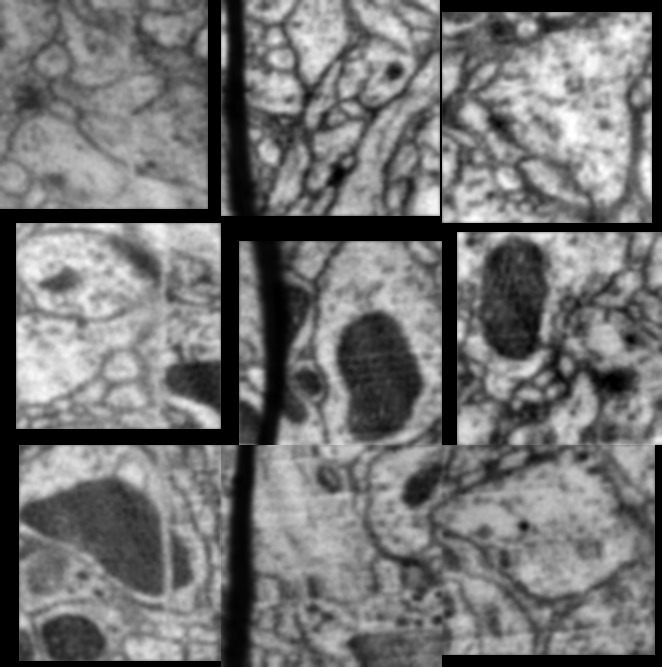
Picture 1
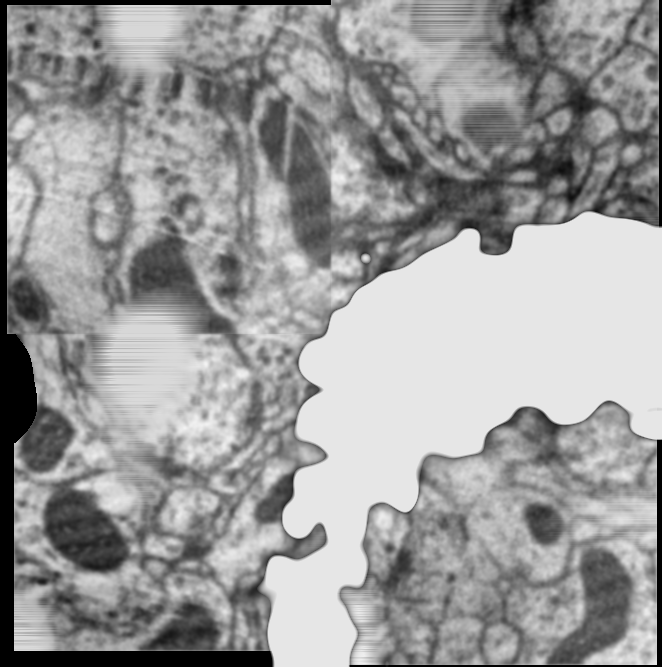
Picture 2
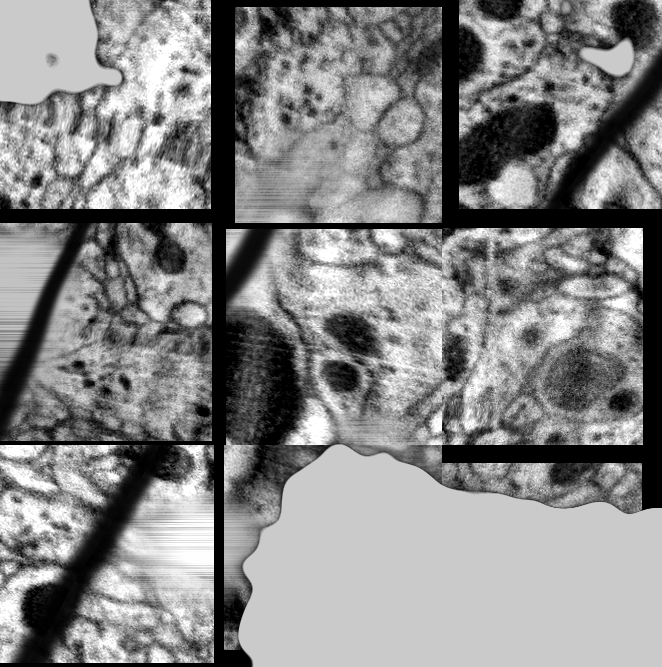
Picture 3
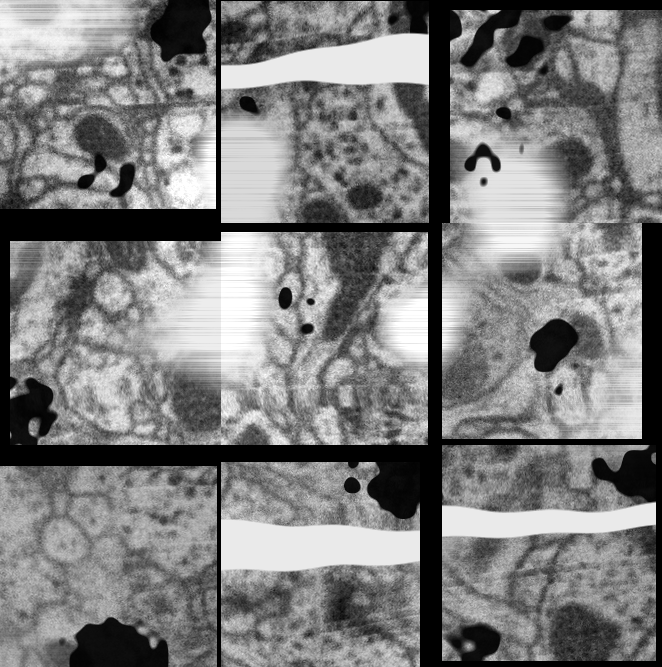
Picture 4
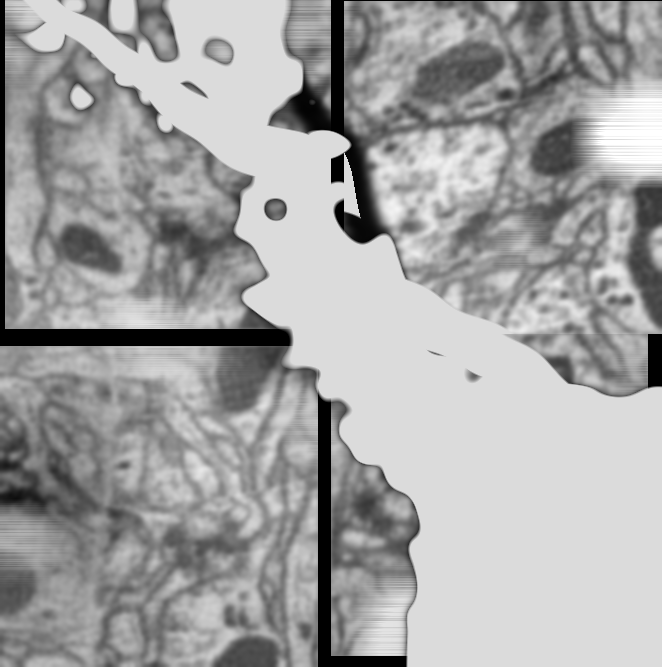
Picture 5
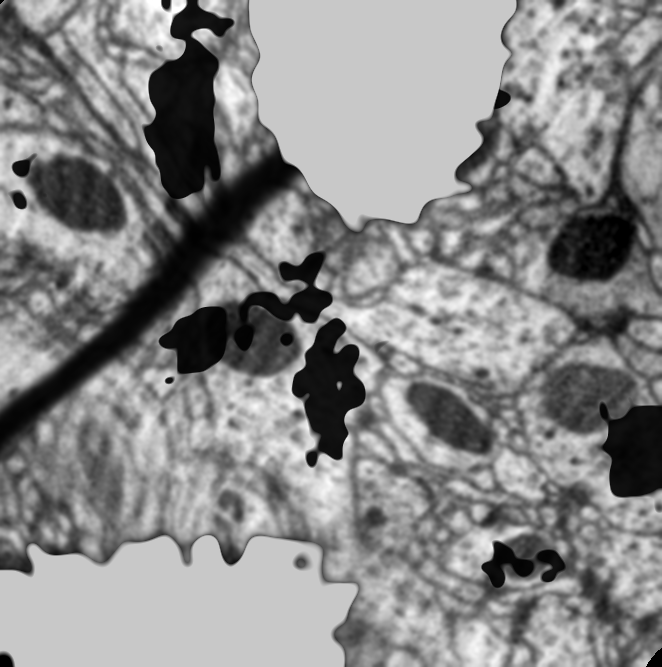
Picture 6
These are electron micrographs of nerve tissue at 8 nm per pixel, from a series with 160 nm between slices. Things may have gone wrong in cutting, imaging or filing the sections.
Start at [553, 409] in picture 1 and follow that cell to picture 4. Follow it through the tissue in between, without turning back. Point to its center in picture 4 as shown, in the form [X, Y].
[113, 293]

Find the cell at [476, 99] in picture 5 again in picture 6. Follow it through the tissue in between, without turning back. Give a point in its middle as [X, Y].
[593, 398]

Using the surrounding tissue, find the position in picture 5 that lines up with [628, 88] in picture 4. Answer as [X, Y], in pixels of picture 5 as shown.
[646, 70]

